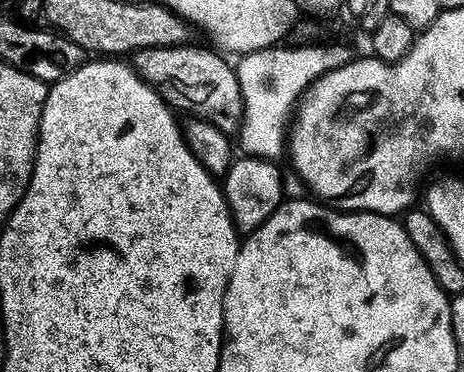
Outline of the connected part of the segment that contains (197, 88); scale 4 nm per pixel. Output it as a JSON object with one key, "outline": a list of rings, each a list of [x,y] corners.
{"outline":[[[192,45],[138,50],[133,53],[132,66],[146,83],[157,89],[171,109],[184,110],[186,114],[211,122],[226,135],[233,135],[240,129],[243,114],[243,98],[235,67],[228,64],[221,53]]]}

